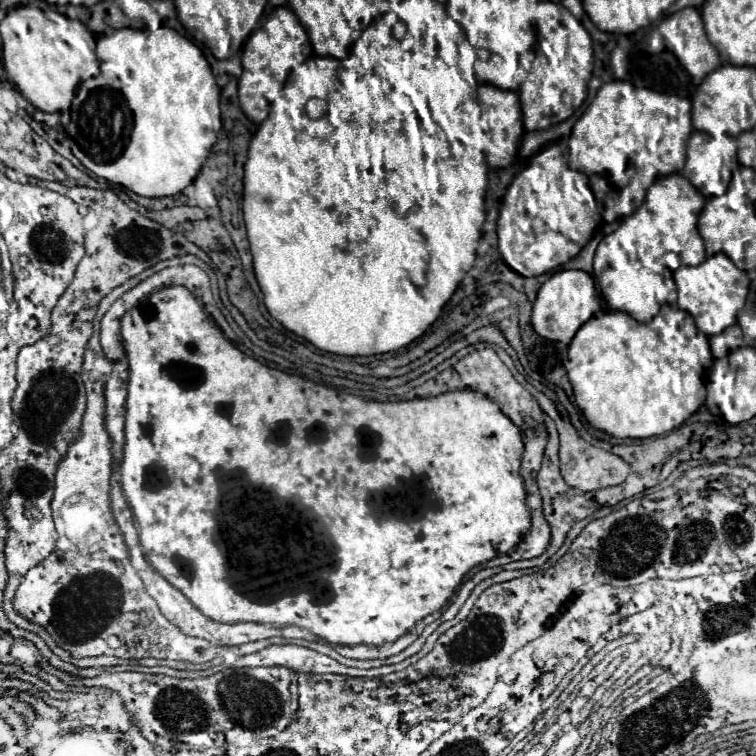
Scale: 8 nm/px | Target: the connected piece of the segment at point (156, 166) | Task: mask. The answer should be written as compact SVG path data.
M171 27L157 31L111 29L97 37L99 75L81 83L73 105L69 137L79 147L75 157L109 183L119 183L141 197L171 197L193 183L221 131L219 93L203 51Z

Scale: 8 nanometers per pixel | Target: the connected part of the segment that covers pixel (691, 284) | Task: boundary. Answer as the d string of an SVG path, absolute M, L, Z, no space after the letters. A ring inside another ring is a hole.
M717 253L705 259L697 267L681 265L679 269L673 271L673 279L679 291L679 299L677 299L679 307L691 313L699 331L703 331L709 337L719 335L723 329L735 325L739 319L739 313L745 309L749 277L745 271L735 267L735 263L727 259L727 255L723 253Z

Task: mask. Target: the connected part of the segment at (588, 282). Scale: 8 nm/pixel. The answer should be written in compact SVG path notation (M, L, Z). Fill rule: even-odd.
M557 271L553 273L539 289L537 299L533 303L533 329L547 341L569 343L577 329L589 321L599 309L599 295L595 289L595 281L585 271Z

